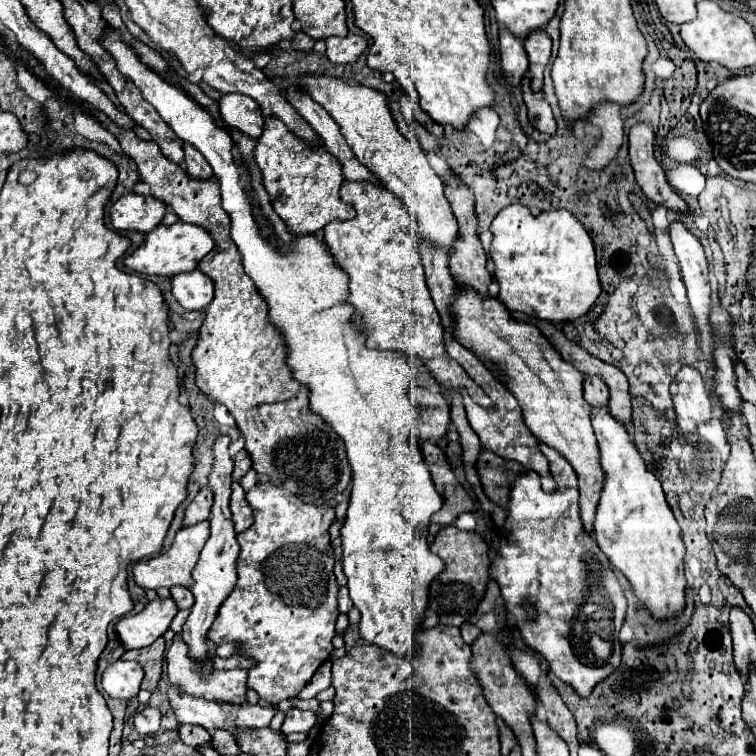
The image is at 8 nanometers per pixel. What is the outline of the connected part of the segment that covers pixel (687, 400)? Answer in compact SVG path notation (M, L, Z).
M683 367L671 385L673 405L677 413L677 425L683 433L695 433L699 423L709 423L711 415L711 397L705 391L701 373L693 367Z

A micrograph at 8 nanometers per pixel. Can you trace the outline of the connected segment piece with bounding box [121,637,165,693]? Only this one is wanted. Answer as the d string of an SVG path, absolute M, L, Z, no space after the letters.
M159 637L153 645L145 649L135 649L135 651L125 651L121 661L137 661L145 669L145 679L141 689L155 691L157 683L161 679L161 667L163 667L163 651L165 651L165 639Z

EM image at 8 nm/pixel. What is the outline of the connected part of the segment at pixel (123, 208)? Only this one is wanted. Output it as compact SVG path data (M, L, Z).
M123 195L113 207L111 207L111 223L115 229L133 229L149 233L157 225L161 225L163 217L167 213L167 205L161 199L155 199L151 195Z

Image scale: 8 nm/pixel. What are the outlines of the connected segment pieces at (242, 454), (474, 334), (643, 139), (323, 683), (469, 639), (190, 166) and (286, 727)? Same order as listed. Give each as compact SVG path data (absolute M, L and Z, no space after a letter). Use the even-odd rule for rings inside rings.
M243 449L243 451L239 451L239 455L235 457L233 479L241 479L249 469L251 469L251 457L249 457L249 453Z
M461 289L461 301L457 301L457 321L461 321L461 329L457 329L457 333L461 333L459 343L505 365L505 373L513 377L513 389L509 391L517 397L524 422L531 433L539 441L557 449L575 469L581 493L581 519L587 533L591 533L597 497L605 475L601 473L601 465L597 461L597 441L589 419L591 407L583 397L583 373L565 363L535 325L515 321L499 299L481 299L473 293L473 289Z
M637 123L629 131L629 157L631 157L637 183L649 201L655 201L665 205L667 209L685 213L689 211L687 205L671 189L663 169L657 165L653 157L653 139L655 139L655 131L651 123Z
M327 660L316 671L311 681L302 689L297 697L301 699L310 699L317 696L318 693L331 686L331 668L332 661Z
M463 623L463 625L461 625L461 637L463 637L465 643L473 643L479 635L481 635L481 629L479 629L479 627L469 625L469 623Z
M185 143L183 149L185 149L185 163L183 163L183 167L185 167L187 175L197 179L197 181L209 181L213 177L213 171L211 171L209 163L205 161L205 157L189 143Z
M291 707L289 711L285 711L285 721L283 721L281 731L285 735L289 735L293 731L307 733L313 725L315 725L315 713L313 711L303 711L303 709Z

